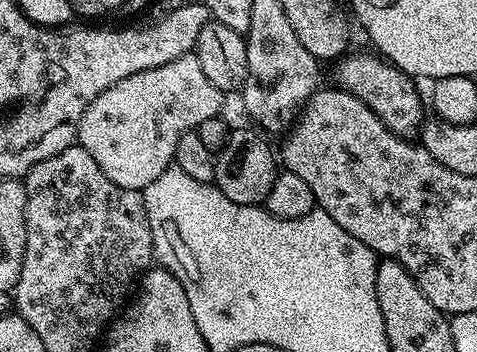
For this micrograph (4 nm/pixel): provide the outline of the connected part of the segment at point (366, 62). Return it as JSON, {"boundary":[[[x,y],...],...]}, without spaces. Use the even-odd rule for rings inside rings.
{"boundary":[[[358,53],[355,57],[350,56],[343,56],[337,62],[337,65],[339,64],[337,84],[347,93],[356,95],[356,99],[364,102],[381,119],[384,127],[388,127],[388,131],[392,131],[397,137],[417,138],[424,124],[422,97],[414,86],[417,84],[401,69],[381,56],[369,57],[366,53]]]}

